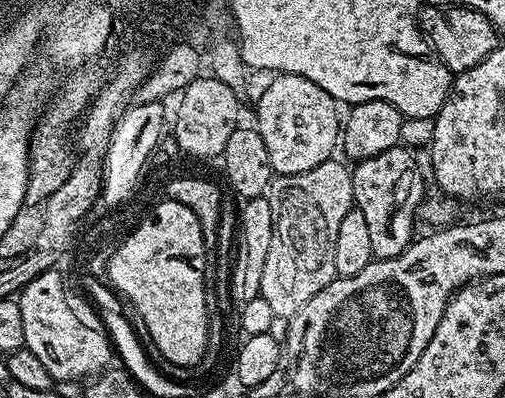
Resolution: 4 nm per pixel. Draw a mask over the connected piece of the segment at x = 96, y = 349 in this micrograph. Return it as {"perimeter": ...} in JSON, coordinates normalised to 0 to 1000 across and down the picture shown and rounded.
{"perimeter":[[[117,681],[87,683],[50,716],[36,739],[44,779],[44,829],[48,832],[48,872],[59,877],[69,897],[91,920],[105,957],[158,955],[180,950],[194,935],[204,935],[226,905],[222,857],[208,827],[204,804],[186,781],[180,761],[150,754],[135,736],[127,704]]]}

